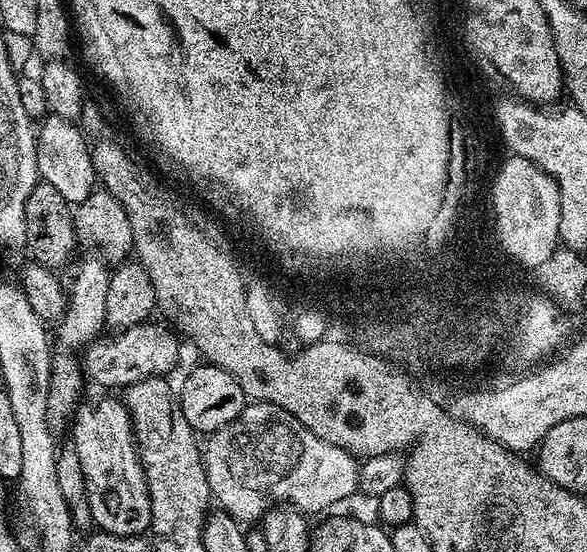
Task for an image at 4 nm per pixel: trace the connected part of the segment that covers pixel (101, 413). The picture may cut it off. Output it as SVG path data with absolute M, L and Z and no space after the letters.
M120 399L82 403L71 423L71 443L79 454L83 468L92 523L108 536L140 536L148 533L151 500L141 459L137 456L137 442L133 439L133 423L124 403Z

